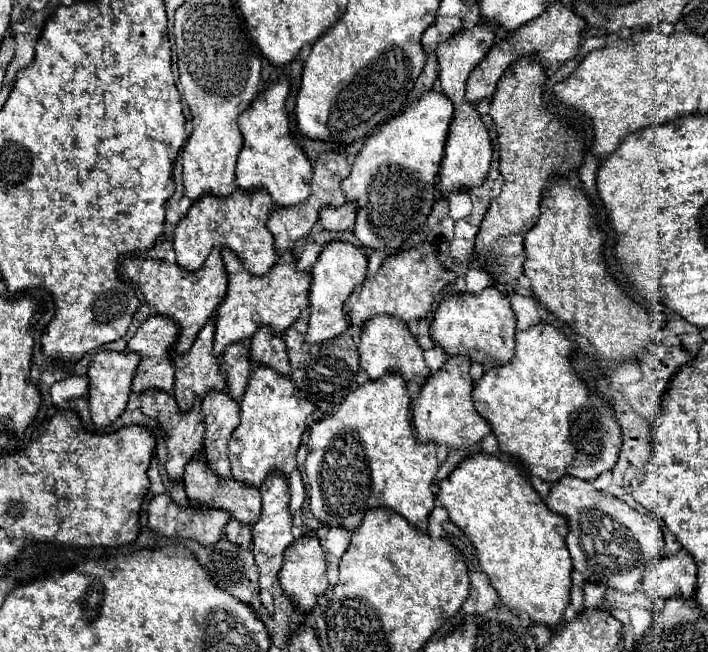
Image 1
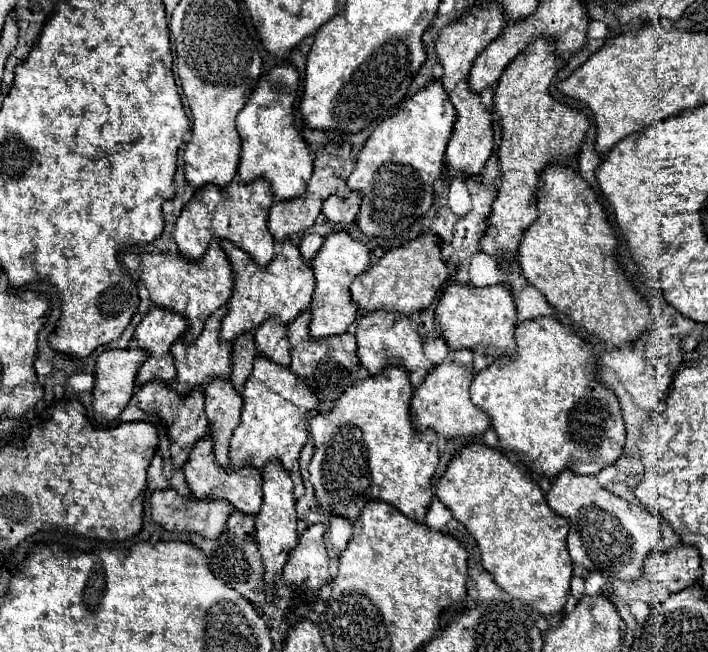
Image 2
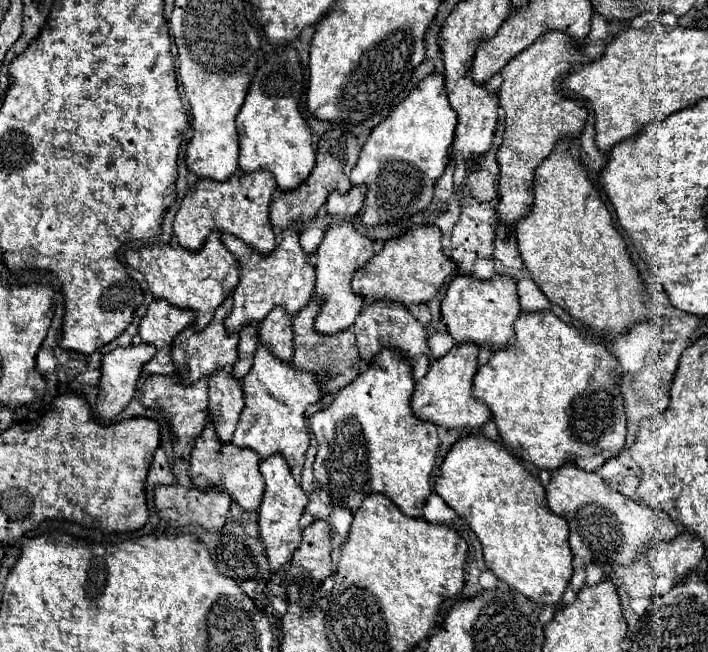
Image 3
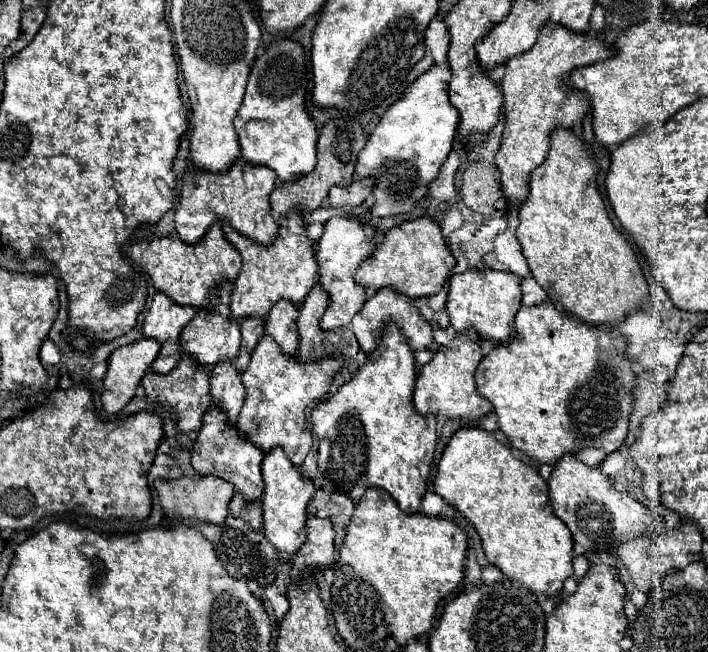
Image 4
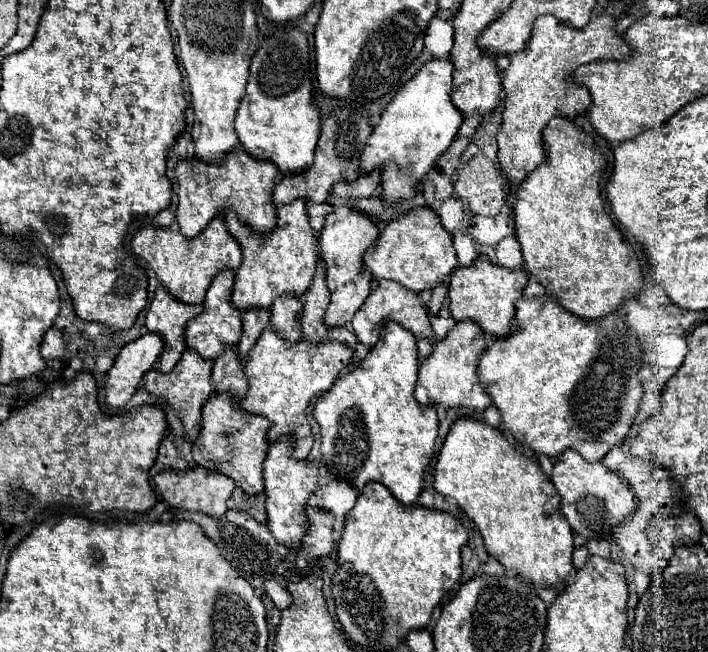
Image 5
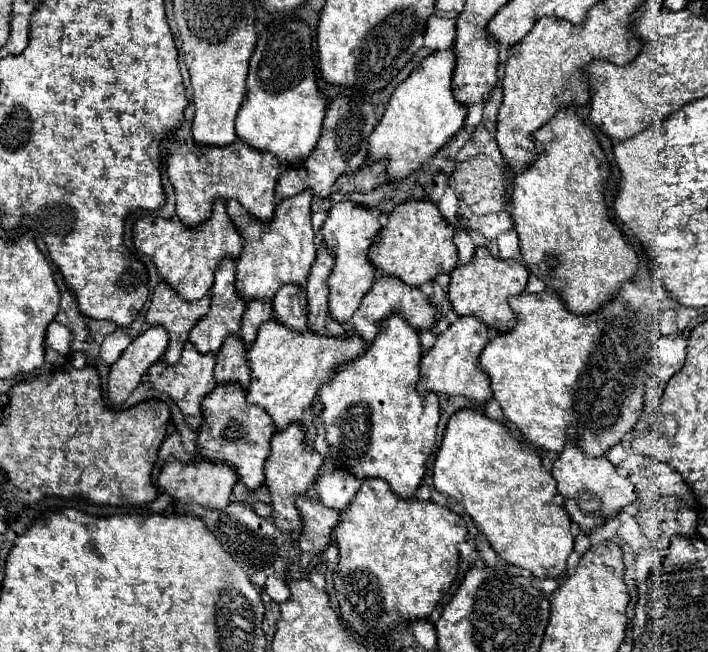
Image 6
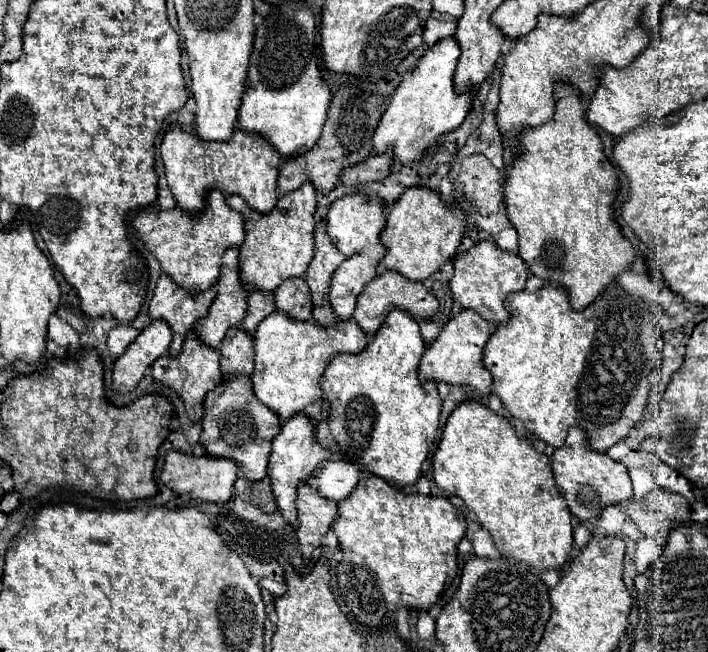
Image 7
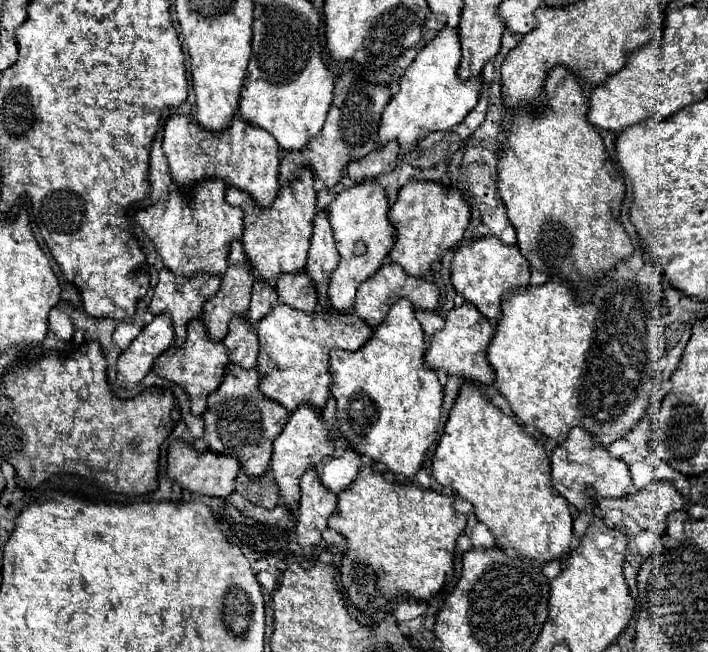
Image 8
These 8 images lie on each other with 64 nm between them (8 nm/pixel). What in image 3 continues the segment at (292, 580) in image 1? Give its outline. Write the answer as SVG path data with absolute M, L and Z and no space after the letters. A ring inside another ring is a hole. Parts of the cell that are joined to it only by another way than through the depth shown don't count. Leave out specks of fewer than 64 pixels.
M314 520L304 528L304 538L300 548L292 556L292 564L302 572L308 572L314 582L320 582L322 578L330 576L330 554L330 524L326 520Z

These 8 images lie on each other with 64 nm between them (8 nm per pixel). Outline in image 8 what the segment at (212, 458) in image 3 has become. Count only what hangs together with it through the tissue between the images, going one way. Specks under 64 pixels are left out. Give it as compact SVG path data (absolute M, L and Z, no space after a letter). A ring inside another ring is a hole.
M238 364L226 366L226 376L216 392L208 396L204 418L204 442L212 452L232 454L240 460L250 476L262 476L270 466L272 442L282 432L290 414L282 404L274 404L260 392L262 374L256 368L242 368Z

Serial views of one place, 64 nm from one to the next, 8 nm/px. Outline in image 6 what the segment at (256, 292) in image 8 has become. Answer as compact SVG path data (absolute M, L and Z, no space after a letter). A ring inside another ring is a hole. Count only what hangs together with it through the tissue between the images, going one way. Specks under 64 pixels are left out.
M250 300L246 304L246 312L242 316L242 340L246 344L252 344L256 338L256 332L262 322L272 318L272 302L270 300Z

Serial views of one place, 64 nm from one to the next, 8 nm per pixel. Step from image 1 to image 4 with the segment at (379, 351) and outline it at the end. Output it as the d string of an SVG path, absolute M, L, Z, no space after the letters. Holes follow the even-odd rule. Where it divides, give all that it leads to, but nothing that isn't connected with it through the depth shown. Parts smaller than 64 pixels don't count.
M382 288L382 290L378 290L378 292L374 292L374 294L366 300L366 304L362 306L362 310L360 310L360 312L354 316L354 320L352 320L352 332L356 334L358 344L360 344L360 348L362 348L366 354L370 354L370 352L378 346L378 332L382 332L382 328L384 328L386 324L390 324L390 322L398 324L398 328L402 330L402 334L406 336L408 344L410 344L414 350L418 350L418 348L434 348L432 328L430 328L430 324L420 316L418 308L414 306L414 300L412 300L412 298L408 300L408 296L402 296L402 294L396 292L394 288Z

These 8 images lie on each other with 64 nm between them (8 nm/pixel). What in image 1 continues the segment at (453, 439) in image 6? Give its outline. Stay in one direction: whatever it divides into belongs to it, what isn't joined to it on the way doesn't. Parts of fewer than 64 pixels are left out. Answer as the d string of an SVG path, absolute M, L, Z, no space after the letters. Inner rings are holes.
M474 452L466 460L462 460L448 478L438 484L436 498L450 512L450 520L460 530L464 530L464 534L476 546L480 568L488 574L490 584L496 588L502 602L510 608L526 612L534 622L558 626L570 602L572 588L572 560L566 550L568 524L564 516L548 510L548 506L532 488L530 480L520 472L520 468L510 460L500 460L498 456L486 452Z

